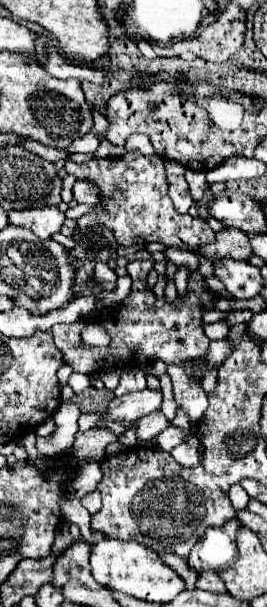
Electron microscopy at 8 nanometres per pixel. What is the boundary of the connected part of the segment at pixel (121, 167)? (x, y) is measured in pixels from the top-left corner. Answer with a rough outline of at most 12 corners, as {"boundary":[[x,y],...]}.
{"boundary":[[164,158],[68,160],[78,180],[100,190],[100,212],[116,242],[138,236],[194,250],[212,242],[206,220],[178,214]]}

